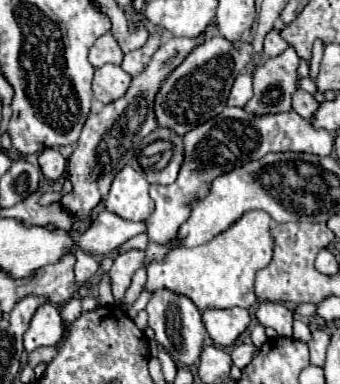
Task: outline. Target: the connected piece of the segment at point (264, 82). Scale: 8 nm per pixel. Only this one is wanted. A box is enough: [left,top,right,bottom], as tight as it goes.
[243,48,299,114]

